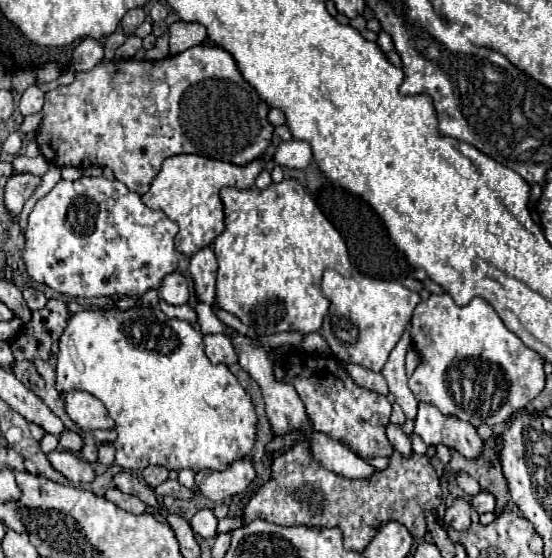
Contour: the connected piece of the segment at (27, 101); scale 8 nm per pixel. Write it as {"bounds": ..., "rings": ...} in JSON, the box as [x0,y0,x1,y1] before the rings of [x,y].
{"bounds":[20,85,44,117],"rings":[[[36,85],[28,87],[20,99],[20,113],[26,117],[26,115],[34,115],[34,113],[40,113],[44,107],[44,91],[38,89]]]}

